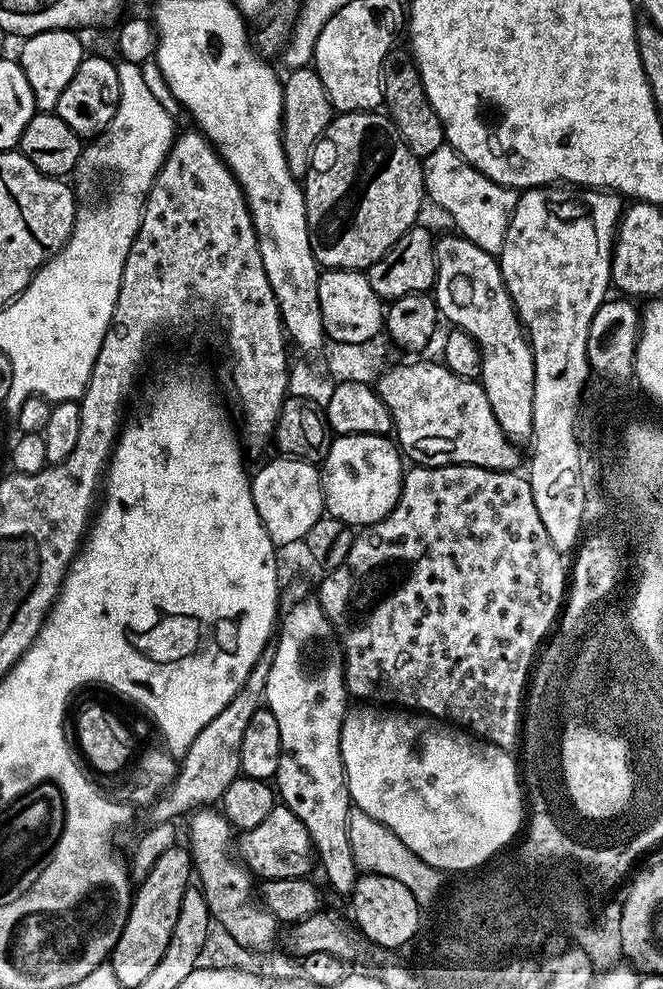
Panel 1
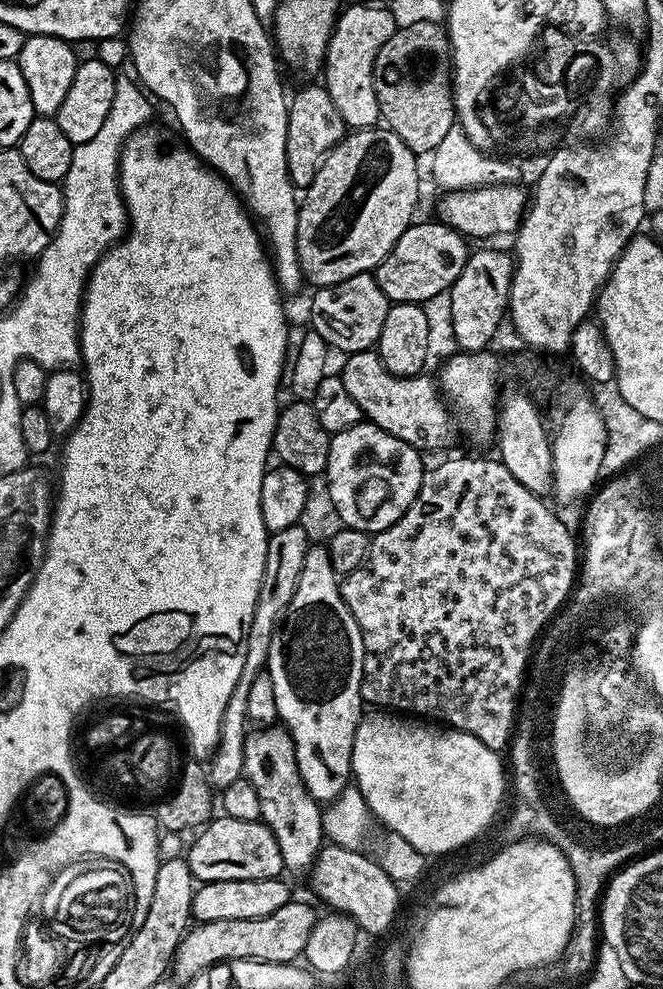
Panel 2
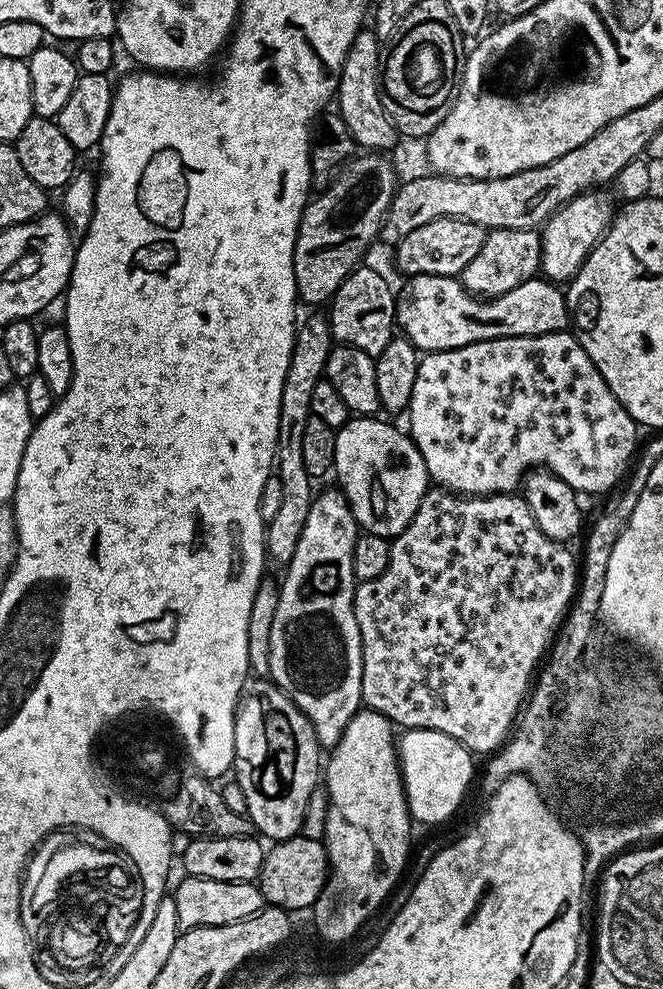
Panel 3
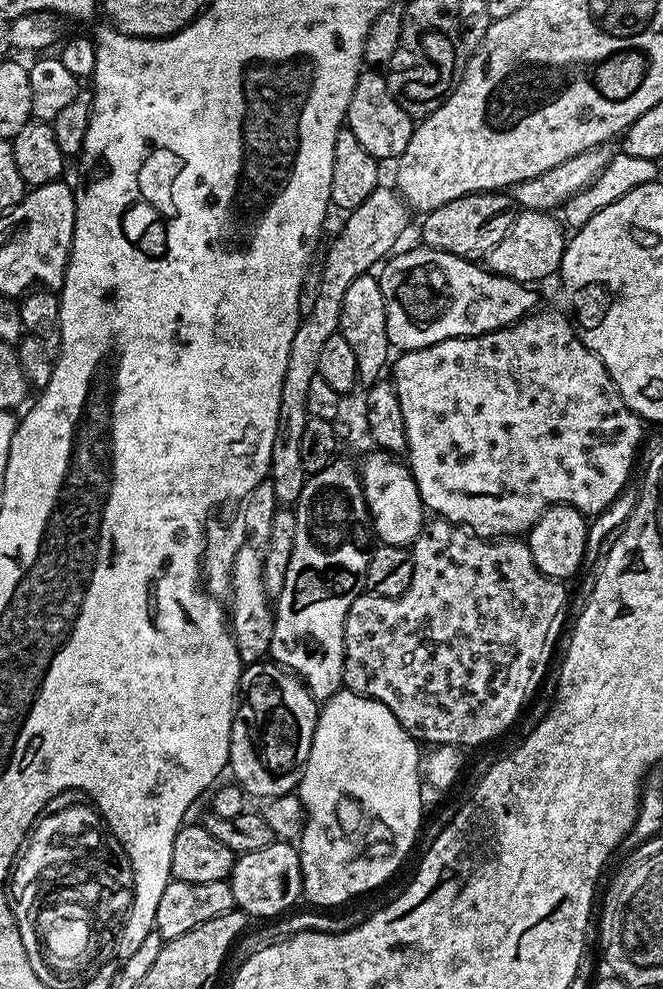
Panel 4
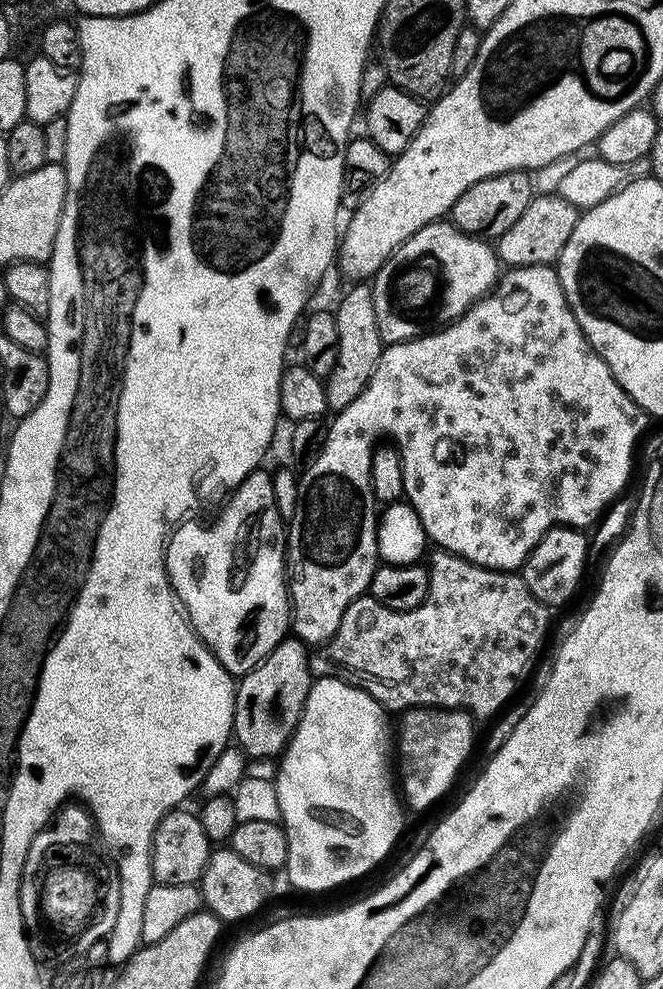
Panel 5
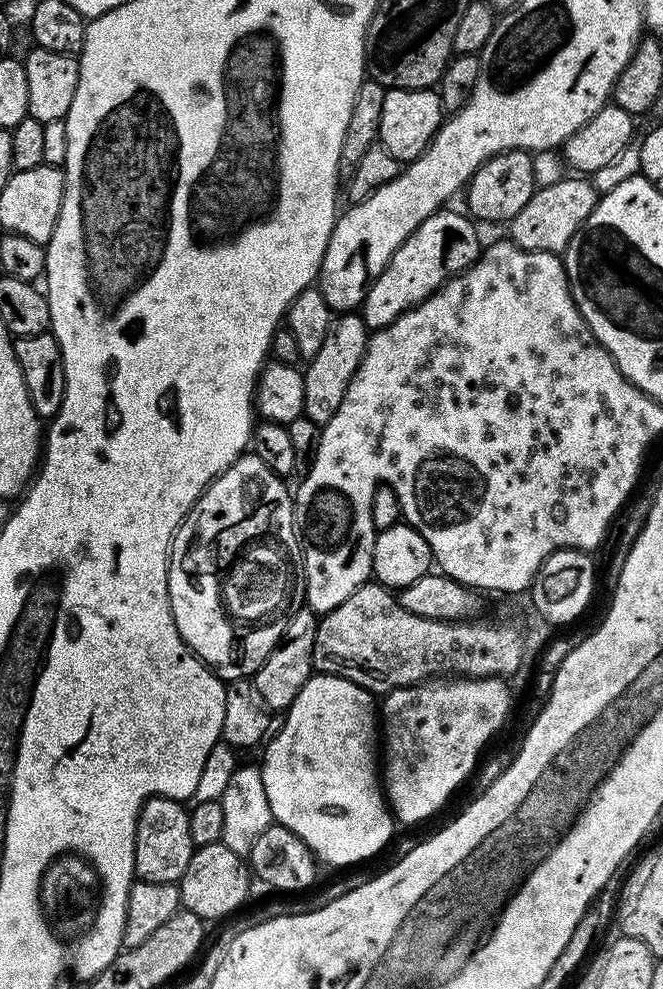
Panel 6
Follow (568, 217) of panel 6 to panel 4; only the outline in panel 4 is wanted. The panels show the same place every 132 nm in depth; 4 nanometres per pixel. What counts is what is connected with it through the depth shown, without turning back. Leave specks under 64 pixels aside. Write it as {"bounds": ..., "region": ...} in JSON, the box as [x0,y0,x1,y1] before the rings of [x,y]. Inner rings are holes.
{"bounds":[487,211,566,286],"region":[[[517,211],[510,230],[506,230],[506,238],[502,238],[502,242],[498,242],[498,246],[494,246],[494,250],[487,254],[488,271],[493,272],[495,276],[505,276],[529,286],[539,285],[539,280],[544,280],[547,276],[555,277],[560,271],[566,228],[554,217],[552,212]]]}

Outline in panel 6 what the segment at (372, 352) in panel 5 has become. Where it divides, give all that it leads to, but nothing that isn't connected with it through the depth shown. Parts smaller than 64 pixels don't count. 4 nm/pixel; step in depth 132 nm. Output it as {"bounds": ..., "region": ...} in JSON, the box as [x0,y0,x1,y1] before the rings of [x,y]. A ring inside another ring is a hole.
{"bounds":[303,311,370,426],"region":[[[355,311],[333,315],[326,330],[326,342],[322,342],[318,354],[314,354],[314,358],[307,361],[303,369],[306,382],[306,406],[303,416],[310,418],[310,422],[323,426],[330,422],[330,418],[334,418],[334,414],[338,414],[338,406],[342,406],[342,398],[346,398],[346,386],[350,386],[366,354],[369,335],[370,330],[364,324],[363,315]]]}

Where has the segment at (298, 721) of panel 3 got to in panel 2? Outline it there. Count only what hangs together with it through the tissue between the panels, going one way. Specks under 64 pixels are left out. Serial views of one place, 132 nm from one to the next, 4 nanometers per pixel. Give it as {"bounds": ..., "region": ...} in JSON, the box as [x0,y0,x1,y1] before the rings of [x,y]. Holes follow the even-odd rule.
{"bounds":[243,726,325,873],"region":[[[264,726],[249,731],[244,743],[243,779],[254,786],[260,802],[260,820],[272,831],[282,850],[285,869],[290,873],[307,873],[325,843],[321,805],[306,790],[296,761],[292,735],[283,726]]]}

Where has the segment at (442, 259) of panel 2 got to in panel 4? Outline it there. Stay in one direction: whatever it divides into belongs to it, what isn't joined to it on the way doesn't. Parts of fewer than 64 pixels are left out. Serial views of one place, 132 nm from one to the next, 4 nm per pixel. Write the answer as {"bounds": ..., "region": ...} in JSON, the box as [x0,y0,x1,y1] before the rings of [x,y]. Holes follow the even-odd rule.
{"bounds":[420,190,517,262],"region":[[[504,190],[471,192],[462,198],[454,198],[454,202],[438,206],[421,219],[424,220],[420,224],[423,247],[437,248],[473,262],[483,261],[488,252],[506,238],[506,230],[510,230],[517,211],[515,199]]]}

